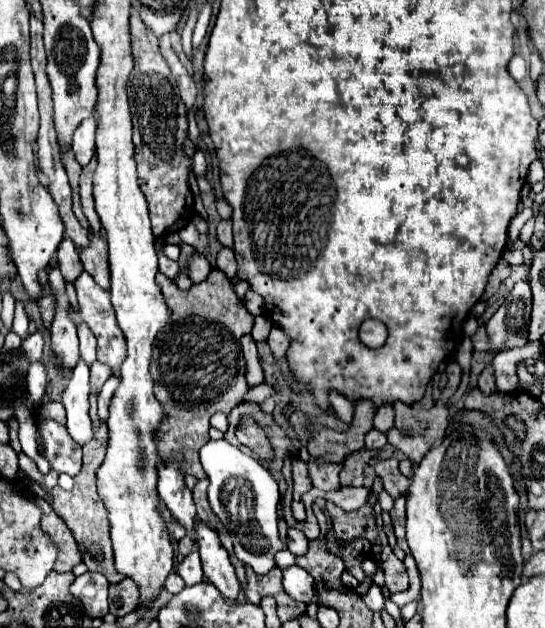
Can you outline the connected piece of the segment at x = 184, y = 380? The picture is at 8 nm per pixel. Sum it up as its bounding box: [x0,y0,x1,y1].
[151,269,253,479]

